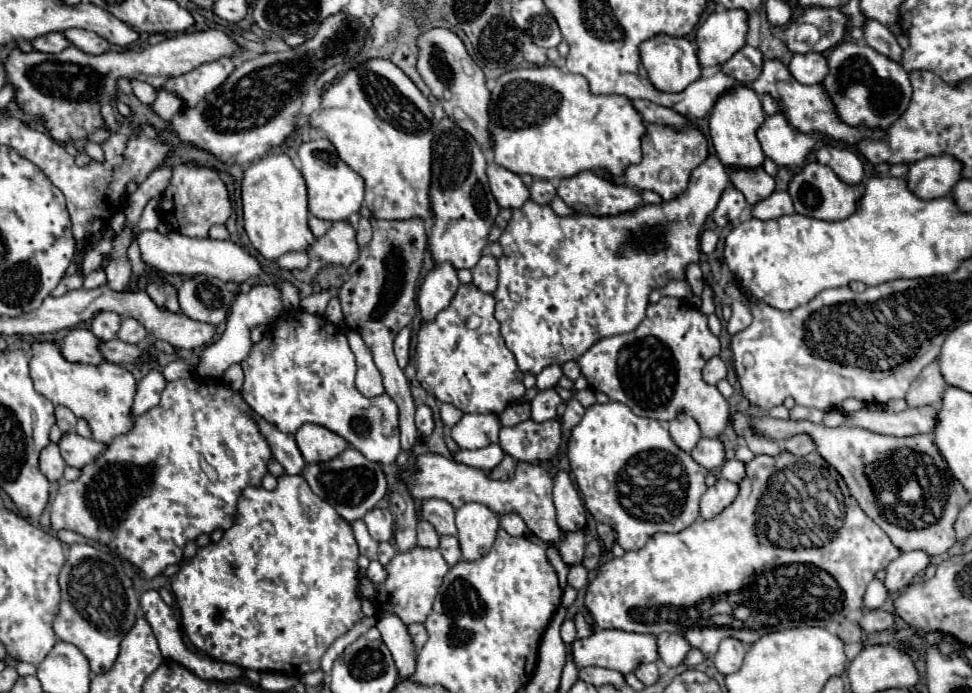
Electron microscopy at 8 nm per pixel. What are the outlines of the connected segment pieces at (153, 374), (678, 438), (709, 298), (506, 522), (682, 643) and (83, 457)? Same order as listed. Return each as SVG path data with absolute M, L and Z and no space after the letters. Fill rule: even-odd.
M151 369L139 383L137 383L137 393L133 399L133 407L131 407L131 417L139 417L145 411L149 411L151 407L155 407L159 403L159 395L165 389L167 381L163 379L163 375L155 369Z
M679 413L673 421L669 421L669 435L675 441L675 445L685 453L691 453L697 441L703 437L697 421L687 413Z
M705 285L705 291L703 291L703 305L701 305L701 313L703 315L713 315L715 313L715 303L713 303L713 291Z
M507 513L503 515L503 529L509 535L529 535L529 529L525 525L525 521L517 515L517 513Z
M661 633L661 635L657 635L657 653L659 653L659 659L667 667L681 665L689 649L691 649L689 643L679 633Z
M65 433L59 441L59 449L61 449L61 455L67 465L81 469L89 461L93 461L97 455L101 455L105 445L97 443L93 439L79 437L77 433Z

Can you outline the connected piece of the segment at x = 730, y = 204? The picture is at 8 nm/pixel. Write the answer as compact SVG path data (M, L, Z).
M729 185L729 187L723 191L721 199L719 199L719 205L717 205L715 213L713 213L713 219L715 219L715 223L717 223L719 227L725 227L727 223L735 221L745 207L747 207L745 195L743 195L739 189L735 189L733 185Z

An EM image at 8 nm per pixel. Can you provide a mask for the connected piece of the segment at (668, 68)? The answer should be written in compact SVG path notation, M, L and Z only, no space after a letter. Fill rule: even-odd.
M655 35L639 45L641 63L649 73L651 83L661 91L681 91L689 83L701 77L701 67L697 61L695 45L689 43L685 37L671 37L671 35Z

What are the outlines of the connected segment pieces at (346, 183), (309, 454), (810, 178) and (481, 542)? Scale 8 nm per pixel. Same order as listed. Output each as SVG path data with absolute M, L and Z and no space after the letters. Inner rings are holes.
M327 137L301 143L297 155L301 161L301 173L305 177L307 191L309 191L309 213L311 215L319 219L327 219L327 221L345 221L349 219L349 215L361 209L365 181L337 155L333 143Z
M315 423L301 425L295 433L295 441L307 463L329 461L349 447L349 443L343 437Z
M807 163L789 181L787 193L793 199L795 213L823 221L839 221L855 211L855 201L863 195L863 185L845 185L829 167L821 163Z
M465 503L457 509L455 523L463 561L477 561L491 551L499 527L497 513L481 503Z

